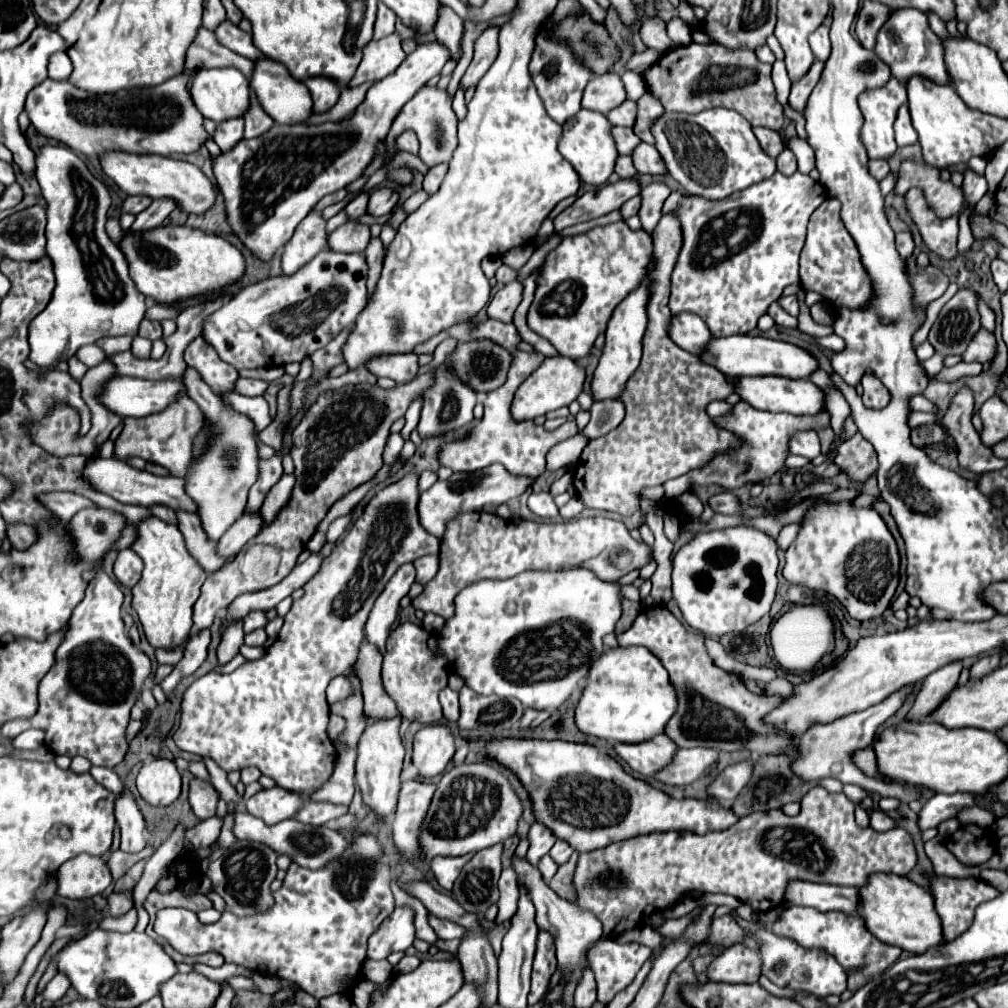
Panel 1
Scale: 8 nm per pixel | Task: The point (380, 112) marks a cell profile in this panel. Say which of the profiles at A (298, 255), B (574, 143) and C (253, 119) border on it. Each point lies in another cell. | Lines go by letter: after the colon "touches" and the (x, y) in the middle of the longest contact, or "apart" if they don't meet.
A: touches (295, 229)
B: apart
C: touches (260, 134)

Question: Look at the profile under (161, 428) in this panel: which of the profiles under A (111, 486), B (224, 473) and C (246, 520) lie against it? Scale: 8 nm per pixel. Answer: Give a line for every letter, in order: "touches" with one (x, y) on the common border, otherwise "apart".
A: touches (177, 476)
B: touches (195, 403)
C: apart

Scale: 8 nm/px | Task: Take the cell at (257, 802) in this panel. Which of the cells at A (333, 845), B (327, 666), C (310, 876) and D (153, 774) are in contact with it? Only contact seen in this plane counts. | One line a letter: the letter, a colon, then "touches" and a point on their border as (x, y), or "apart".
A: touches (263, 821)
B: touches (291, 790)
C: apart
D: apart

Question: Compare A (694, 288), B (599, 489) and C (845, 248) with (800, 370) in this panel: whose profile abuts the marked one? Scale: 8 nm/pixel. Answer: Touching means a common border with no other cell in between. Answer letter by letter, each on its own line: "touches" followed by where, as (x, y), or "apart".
A: touches (730, 335)
B: touches (711, 365)
C: apart

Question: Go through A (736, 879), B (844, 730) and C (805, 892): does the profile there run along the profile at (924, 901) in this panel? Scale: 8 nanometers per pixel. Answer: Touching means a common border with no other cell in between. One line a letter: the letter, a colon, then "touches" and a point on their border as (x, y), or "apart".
A: touches (878, 872)
B: apart
C: touches (858, 900)

